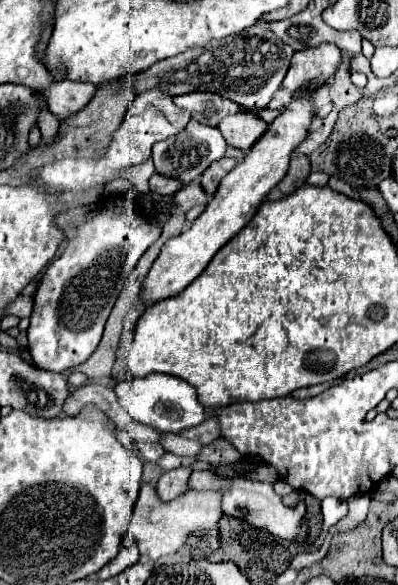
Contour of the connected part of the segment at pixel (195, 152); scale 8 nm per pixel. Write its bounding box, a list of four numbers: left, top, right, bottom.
[152,118,226,184]

